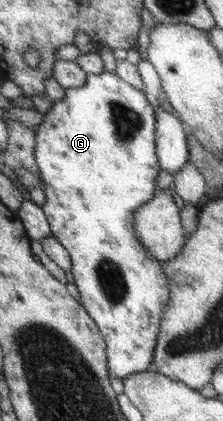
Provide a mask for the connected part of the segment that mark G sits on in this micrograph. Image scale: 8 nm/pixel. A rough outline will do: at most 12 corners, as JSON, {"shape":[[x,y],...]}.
{"shape":[[86,74],[34,128],[50,235],[124,380],[169,283],[135,238],[154,109]]}

